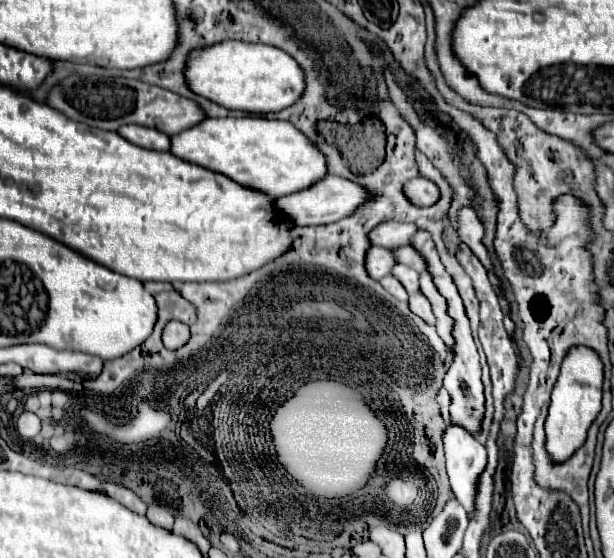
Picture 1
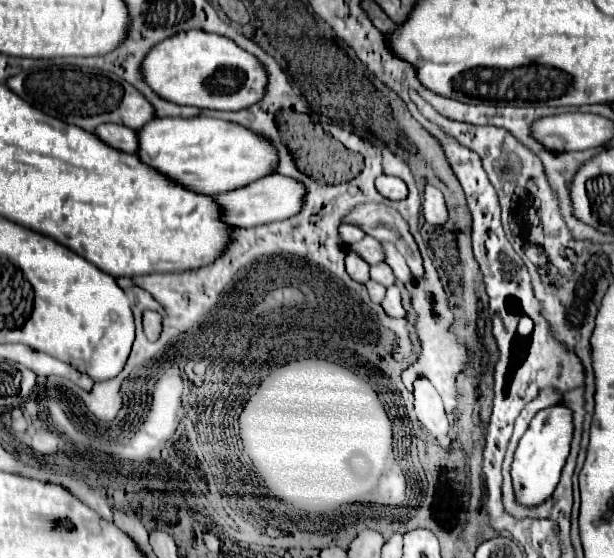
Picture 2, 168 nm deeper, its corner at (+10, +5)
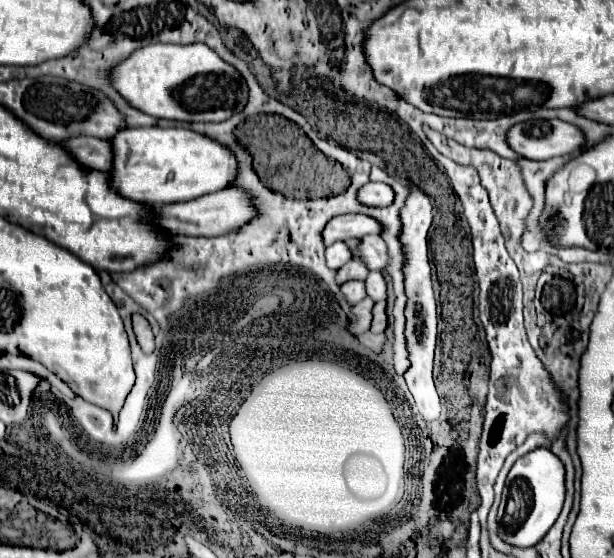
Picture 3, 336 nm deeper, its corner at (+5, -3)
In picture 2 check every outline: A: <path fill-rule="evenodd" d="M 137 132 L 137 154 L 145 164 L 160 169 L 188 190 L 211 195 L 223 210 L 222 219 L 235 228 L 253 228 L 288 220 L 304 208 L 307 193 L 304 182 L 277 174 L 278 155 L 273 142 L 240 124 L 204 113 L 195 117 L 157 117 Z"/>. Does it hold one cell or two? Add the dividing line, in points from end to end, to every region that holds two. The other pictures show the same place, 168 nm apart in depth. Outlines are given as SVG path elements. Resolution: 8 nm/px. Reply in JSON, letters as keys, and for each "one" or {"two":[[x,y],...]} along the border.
{"A":{"two":[[276,174],[265,175],[242,187],[212,196]]}}

